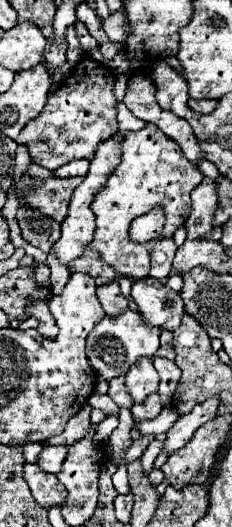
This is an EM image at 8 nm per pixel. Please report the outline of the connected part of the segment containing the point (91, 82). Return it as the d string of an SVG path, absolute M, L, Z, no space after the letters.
M91 56L73 68L63 86L59 86L47 100L43 112L23 128L17 144L27 144L31 158L55 170L75 158L91 160L99 142L111 138L117 132L117 108L113 96L113 74L107 66L95 62Z

